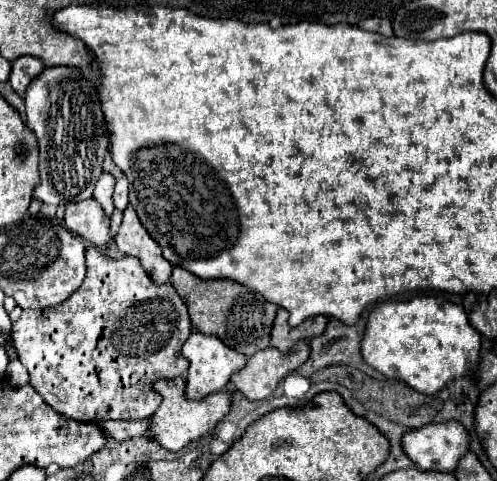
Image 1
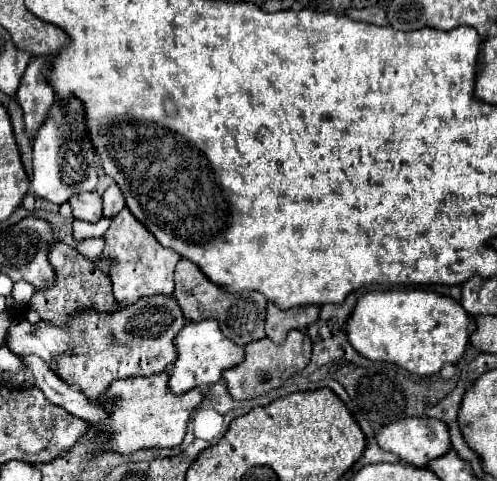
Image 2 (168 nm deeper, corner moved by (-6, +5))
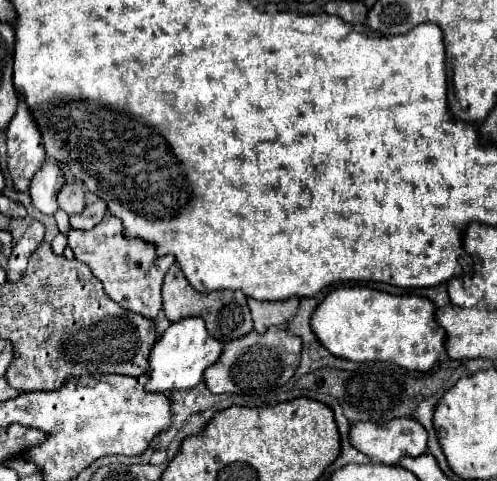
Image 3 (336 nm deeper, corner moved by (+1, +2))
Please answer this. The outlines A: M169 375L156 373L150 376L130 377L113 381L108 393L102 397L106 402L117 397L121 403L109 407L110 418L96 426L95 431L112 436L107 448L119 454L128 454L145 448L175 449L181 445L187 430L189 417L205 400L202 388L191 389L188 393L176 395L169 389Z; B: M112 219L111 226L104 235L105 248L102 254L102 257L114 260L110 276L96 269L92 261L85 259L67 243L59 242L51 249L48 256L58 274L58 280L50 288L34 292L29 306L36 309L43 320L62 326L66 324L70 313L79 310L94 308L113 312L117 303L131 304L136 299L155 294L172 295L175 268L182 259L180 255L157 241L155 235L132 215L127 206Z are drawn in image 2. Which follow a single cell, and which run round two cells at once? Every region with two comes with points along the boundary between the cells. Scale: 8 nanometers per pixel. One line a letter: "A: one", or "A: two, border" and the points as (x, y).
A: one
B: two, border (110, 276), (112, 294), (118, 302)

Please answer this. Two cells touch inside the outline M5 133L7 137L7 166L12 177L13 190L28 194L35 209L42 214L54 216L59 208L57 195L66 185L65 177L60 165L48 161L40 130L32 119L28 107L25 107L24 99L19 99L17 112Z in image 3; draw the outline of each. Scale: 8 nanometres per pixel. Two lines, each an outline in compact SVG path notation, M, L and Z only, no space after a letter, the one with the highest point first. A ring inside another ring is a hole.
M19 99L17 112L5 130L7 137L7 166L12 188L28 194L32 178L47 161L40 130L32 119L24 99Z
M44 161L43 166L32 178L28 193L35 209L42 214L54 216L59 208L57 195L65 185L61 166L53 161Z

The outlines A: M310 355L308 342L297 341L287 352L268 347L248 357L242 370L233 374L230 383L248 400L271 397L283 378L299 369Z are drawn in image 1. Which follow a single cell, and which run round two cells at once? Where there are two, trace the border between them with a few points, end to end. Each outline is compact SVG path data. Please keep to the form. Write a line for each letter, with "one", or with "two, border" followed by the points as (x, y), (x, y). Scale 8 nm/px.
A: one

